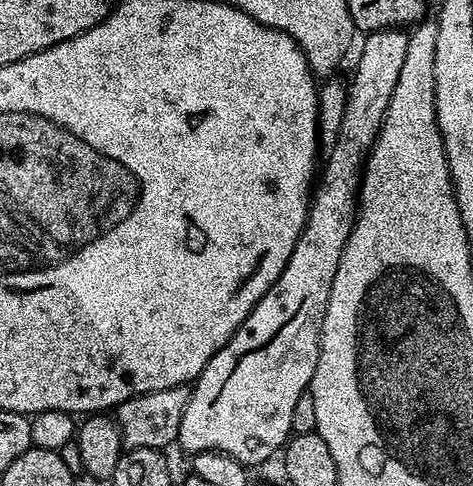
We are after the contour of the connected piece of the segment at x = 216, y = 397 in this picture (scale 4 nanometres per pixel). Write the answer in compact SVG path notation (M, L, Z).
M381 28L378 32L368 33L362 39L365 41L361 44L361 53L358 54L357 65L353 68L353 81L350 79L347 84L349 90L347 94L347 110L343 110L343 122L339 125L339 138L335 138L335 147L331 149L331 154L324 157L323 167L319 172L319 179L316 181L311 193L309 217L305 220L303 230L299 234L299 242L295 242L295 250L291 250L291 258L287 258L287 266L283 270L283 274L279 274L279 278L273 283L271 290L267 290L267 294L263 294L263 298L259 298L259 302L251 310L251 314L247 314L247 318L239 326L237 333L227 342L227 346L223 346L223 350L219 350L212 356L207 362L207 366L201 371L200 376L191 385L187 410L183 410L183 420L179 422L179 434L176 439L176 443L178 445L181 444L181 448L186 454L222 452L231 458L235 458L240 464L254 466L253 464L261 464L264 460L271 459L276 452L278 455L285 445L289 443L289 437L293 432L291 417L295 410L295 405L299 403L299 394L310 391L313 375L315 374L315 366L319 362L321 327L323 326L323 318L327 314L327 302L331 298L331 282L335 282L335 270L339 270L339 258L343 258L343 250L347 246L347 238L357 221L357 206L361 191L361 178L365 170L365 161L369 158L369 151L375 146L377 135L383 126L383 118L389 115L391 94L395 94L395 90L399 86L399 73L401 73L403 66L407 62L407 46L410 39L410 33L399 28Z

